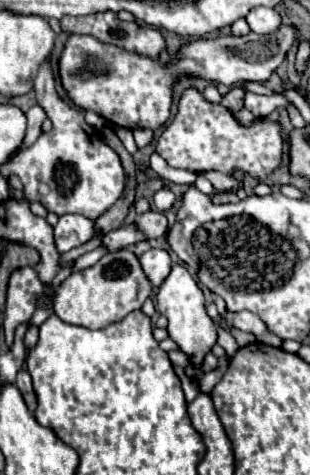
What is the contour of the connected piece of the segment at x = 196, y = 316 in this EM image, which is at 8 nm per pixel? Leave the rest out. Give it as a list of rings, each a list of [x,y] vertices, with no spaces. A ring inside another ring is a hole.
[[[172,264],[170,274],[162,282],[162,286],[156,290],[156,310],[168,318],[170,338],[180,346],[184,354],[192,356],[192,360],[200,364],[204,354],[208,354],[210,348],[216,344],[216,326],[206,314],[202,290],[198,288],[196,280],[190,276],[190,272],[182,264]]]

